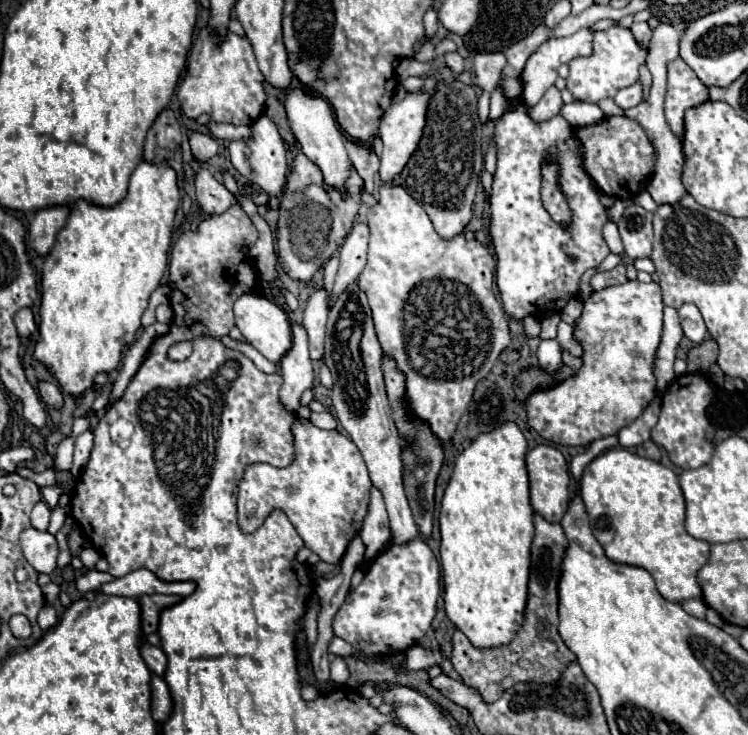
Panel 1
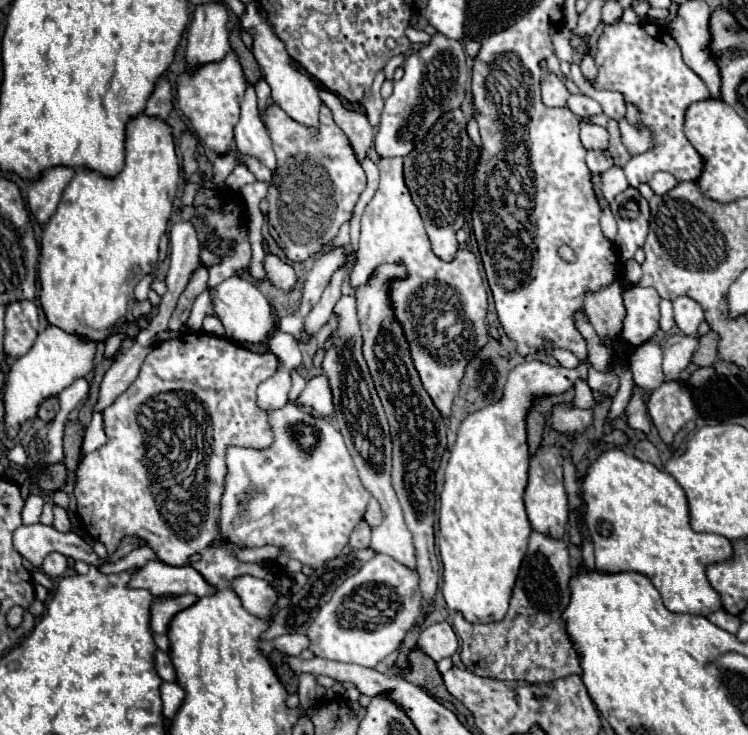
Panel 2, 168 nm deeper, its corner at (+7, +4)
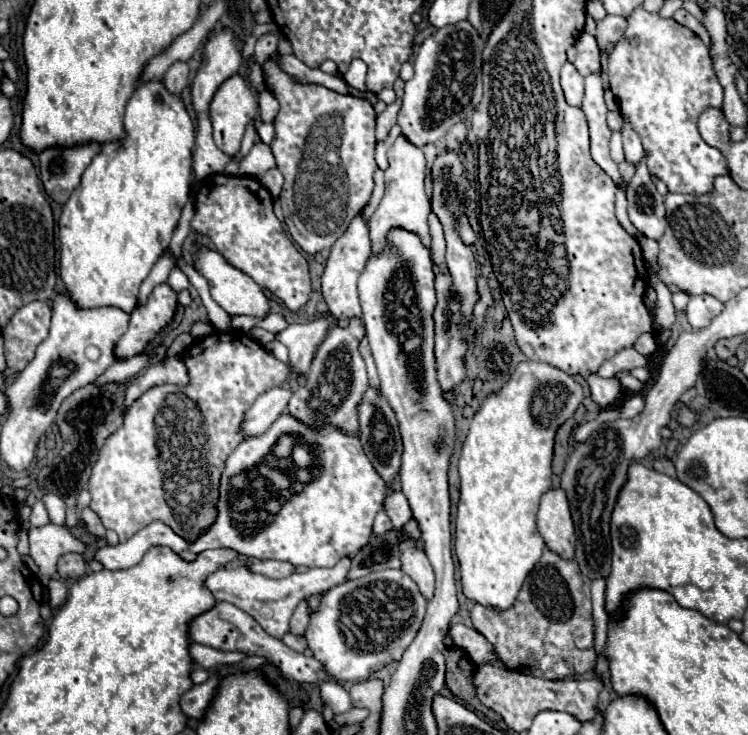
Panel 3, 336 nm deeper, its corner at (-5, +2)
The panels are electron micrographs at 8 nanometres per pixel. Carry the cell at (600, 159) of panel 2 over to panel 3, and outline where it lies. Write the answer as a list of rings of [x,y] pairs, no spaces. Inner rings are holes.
[[[620,131],[612,133],[612,139],[610,139],[610,157],[616,161],[616,163],[622,163],[624,161],[624,151],[622,151],[622,135]]]

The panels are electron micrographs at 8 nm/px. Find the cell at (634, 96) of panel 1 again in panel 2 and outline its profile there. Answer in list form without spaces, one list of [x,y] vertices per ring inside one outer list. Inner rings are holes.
[[[594,89],[588,97],[596,99],[600,105],[602,105],[602,111],[606,113],[608,119],[614,119],[614,121],[620,121],[626,113],[626,103],[624,103],[624,97],[616,91],[598,91]]]

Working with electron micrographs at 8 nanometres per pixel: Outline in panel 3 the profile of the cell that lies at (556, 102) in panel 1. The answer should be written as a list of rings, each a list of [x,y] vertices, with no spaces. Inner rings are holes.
[[[566,63],[562,67],[560,85],[562,85],[562,91],[564,91],[566,103],[574,105],[574,107],[580,107],[582,97],[584,97],[584,77],[574,69],[572,63]]]

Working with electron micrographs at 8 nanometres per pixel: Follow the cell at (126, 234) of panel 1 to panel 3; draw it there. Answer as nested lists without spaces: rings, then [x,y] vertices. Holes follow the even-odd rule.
[[[160,81],[140,85],[126,105],[124,129],[126,139],[102,145],[100,153],[86,167],[80,185],[64,203],[58,221],[60,279],[80,309],[118,307],[124,313],[132,313],[138,307],[138,289],[168,249],[182,207],[190,195],[194,125],[180,97],[172,97]]]

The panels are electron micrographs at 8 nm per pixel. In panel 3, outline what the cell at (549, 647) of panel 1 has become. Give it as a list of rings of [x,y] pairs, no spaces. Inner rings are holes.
[[[544,549],[512,609],[494,611],[476,603],[470,617],[474,629],[492,643],[494,655],[506,669],[546,681],[578,677],[596,669],[590,579],[580,573],[576,559],[568,561]]]

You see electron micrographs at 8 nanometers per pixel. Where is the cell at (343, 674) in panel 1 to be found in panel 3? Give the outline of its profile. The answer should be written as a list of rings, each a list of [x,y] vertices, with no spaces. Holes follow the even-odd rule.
[[[326,681],[320,685],[320,693],[324,703],[334,711],[334,713],[346,713],[352,707],[350,693],[336,681]]]

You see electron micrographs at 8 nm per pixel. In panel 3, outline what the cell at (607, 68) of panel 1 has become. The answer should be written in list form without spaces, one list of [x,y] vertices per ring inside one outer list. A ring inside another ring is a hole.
[[[638,7],[628,15],[628,29],[624,31],[622,39],[616,43],[614,51],[608,57],[608,75],[610,89],[618,99],[620,111],[628,115],[632,127],[642,139],[644,151],[648,155],[650,175],[664,181],[670,193],[708,193],[712,191],[714,177],[728,175],[724,155],[718,149],[706,145],[696,129],[700,113],[708,107],[722,107],[724,97],[724,91],[716,75],[712,73],[708,47],[696,33],[682,27],[674,19],[662,19],[658,13],[648,13],[642,7]]]

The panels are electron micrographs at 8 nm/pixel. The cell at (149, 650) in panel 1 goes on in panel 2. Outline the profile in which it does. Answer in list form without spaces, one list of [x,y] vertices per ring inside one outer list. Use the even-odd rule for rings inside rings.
[[[162,651],[156,653],[156,671],[164,681],[176,681],[176,671],[174,671],[172,659],[170,659],[170,655],[166,655]]]

